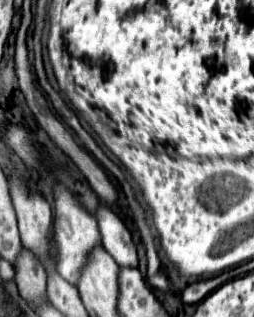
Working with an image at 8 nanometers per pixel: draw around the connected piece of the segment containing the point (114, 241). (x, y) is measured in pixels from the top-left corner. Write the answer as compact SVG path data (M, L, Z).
M100 205L96 213L96 221L102 233L104 249L114 257L114 261L122 267L138 267L138 253L132 241L130 231L124 227L118 215L114 215L108 207Z

